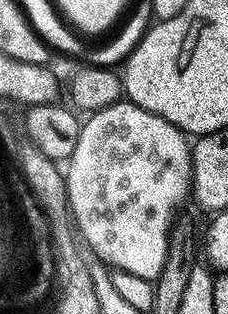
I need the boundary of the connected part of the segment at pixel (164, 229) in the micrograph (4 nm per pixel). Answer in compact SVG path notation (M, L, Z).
M120 101L100 111L92 111L82 120L79 136L77 137L77 149L73 149L70 159L66 160L65 163L67 206L78 234L92 247L93 253L98 255L103 263L125 273L133 273L137 277L145 277L152 281L155 281L162 273L162 267L166 261L167 238L169 237L172 224L177 219L175 210L186 199L188 202L189 196L191 195L192 146L192 140L189 138L187 132L177 129L177 125L165 121L165 117L157 117L157 113L149 113L149 109L141 109L130 101Z

